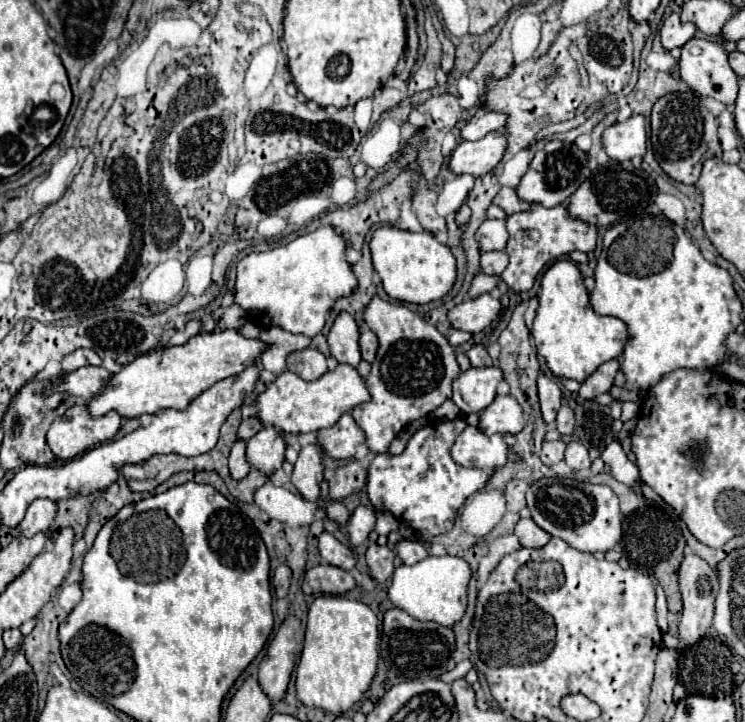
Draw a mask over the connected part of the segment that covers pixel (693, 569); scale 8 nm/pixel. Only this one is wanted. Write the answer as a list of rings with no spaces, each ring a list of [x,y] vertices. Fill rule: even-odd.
[[[696,554],[684,556],[680,570],[678,570],[678,576],[680,576],[680,592],[682,592],[682,602],[684,602],[682,616],[680,616],[680,622],[678,622],[678,632],[680,632],[682,646],[692,646],[704,636],[704,632],[712,624],[714,598],[716,598],[716,592],[718,592],[718,576],[716,576],[716,570]]]

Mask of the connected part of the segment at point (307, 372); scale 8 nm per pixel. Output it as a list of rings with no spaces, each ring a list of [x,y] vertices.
[[[304,348],[304,350],[296,350],[288,356],[286,360],[288,370],[298,374],[304,380],[318,380],[322,374],[328,372],[326,366],[326,356],[314,348]]]

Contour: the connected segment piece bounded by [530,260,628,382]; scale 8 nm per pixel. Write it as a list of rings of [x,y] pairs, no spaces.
[[[556,260],[542,276],[540,306],[536,310],[532,338],[538,354],[546,360],[550,372],[558,378],[584,382],[600,364],[618,358],[626,344],[626,324],[612,316],[600,316],[588,302],[582,274],[570,260]]]

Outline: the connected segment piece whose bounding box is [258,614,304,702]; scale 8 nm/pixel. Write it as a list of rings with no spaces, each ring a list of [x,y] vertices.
[[[288,614],[280,624],[276,636],[272,638],[258,670],[258,682],[272,702],[284,698],[302,642],[304,642],[304,632],[302,632],[300,618]]]

